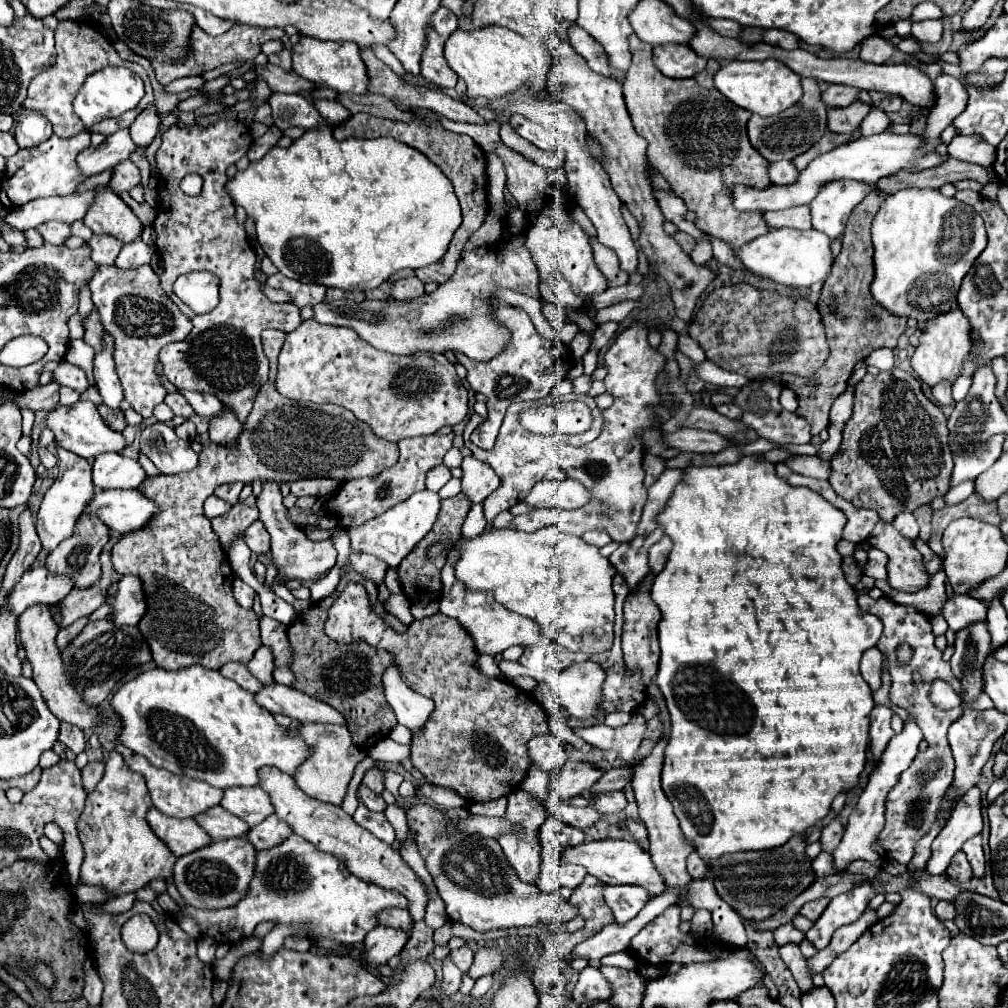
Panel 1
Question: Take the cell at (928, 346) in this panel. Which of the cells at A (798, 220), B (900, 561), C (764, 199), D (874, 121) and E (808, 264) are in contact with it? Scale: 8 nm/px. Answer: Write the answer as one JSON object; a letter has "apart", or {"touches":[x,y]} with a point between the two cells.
{"A":"apart","B":"apart","C":"apart","D":"apart","E":"apart"}

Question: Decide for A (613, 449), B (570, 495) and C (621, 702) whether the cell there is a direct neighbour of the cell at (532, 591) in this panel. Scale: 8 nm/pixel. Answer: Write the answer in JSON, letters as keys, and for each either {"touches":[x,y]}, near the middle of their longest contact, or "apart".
{"A":{"touches":[546,526]},"B":"apart","C":{"touches":[613,626]}}

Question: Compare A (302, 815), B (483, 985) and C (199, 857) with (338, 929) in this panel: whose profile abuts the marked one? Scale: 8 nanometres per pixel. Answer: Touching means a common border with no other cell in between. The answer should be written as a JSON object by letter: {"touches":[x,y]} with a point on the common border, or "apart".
{"A":{"touches":[349,871]},"B":"apart","C":{"touches":[239,901]}}

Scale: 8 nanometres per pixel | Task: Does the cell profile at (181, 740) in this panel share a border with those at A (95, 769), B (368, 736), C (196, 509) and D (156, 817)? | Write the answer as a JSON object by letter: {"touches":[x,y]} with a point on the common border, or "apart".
{"A":"apart","B":{"touches":[323,702]},"C":{"touches":[189,666]},"D":"apart"}

